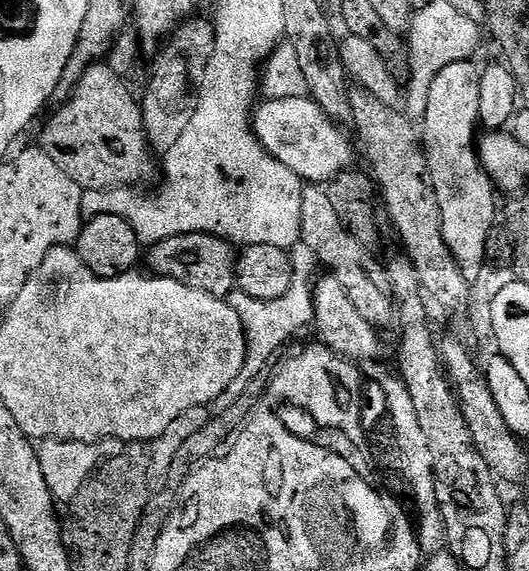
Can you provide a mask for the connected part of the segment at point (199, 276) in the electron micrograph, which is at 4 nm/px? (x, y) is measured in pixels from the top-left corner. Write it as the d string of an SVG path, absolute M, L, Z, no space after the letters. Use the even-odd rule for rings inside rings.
M186 233L166 237L151 244L146 251L147 270L163 279L173 279L182 285L202 289L211 295L227 297L236 286L236 257L238 251L227 239L206 233Z

